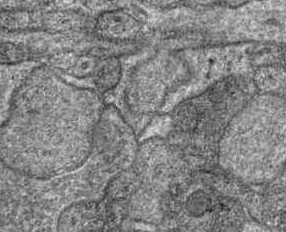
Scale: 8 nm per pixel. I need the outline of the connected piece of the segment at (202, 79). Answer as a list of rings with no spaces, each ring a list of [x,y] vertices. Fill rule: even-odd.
[[[247,41],[227,45],[205,46],[202,48],[185,48],[177,52],[189,68],[189,78],[169,91],[160,106],[158,113],[171,114],[182,101],[199,96],[216,82],[229,76],[252,78],[255,69],[251,55],[257,43]]]

